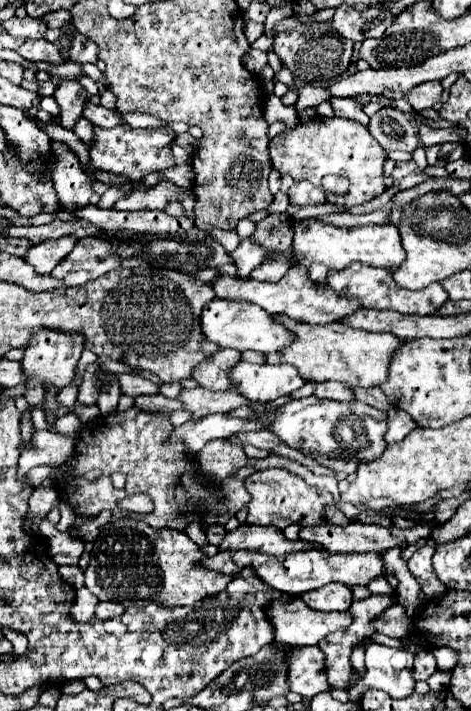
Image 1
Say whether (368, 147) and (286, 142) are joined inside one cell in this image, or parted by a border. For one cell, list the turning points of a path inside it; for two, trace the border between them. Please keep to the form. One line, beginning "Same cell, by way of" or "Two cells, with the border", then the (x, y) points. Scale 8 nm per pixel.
Same cell, by way of (324, 138)

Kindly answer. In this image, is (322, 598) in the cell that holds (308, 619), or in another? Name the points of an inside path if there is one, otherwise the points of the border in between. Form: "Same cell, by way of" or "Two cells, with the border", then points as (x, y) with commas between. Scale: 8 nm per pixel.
Two cells, with the border (300, 596), (301, 599), (305, 600), (306, 606), (312, 607), (315, 611), (345, 612), (349, 610)

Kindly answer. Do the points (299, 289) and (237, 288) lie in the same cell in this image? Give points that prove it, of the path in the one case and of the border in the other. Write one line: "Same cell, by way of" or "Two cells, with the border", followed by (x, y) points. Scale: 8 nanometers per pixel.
Same cell, by way of (265, 292)

